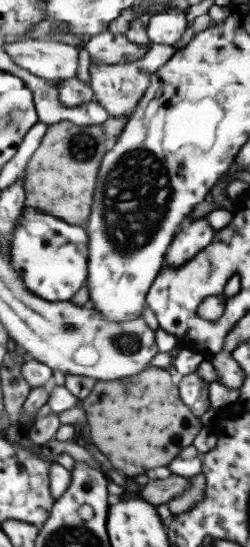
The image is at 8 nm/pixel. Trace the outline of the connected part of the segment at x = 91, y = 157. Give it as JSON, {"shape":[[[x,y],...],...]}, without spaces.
{"shape":[[[69,121],[59,122],[49,125],[47,135],[39,149],[31,157],[26,176],[23,178],[27,189],[26,206],[35,208],[39,212],[53,215],[67,221],[69,224],[87,224],[91,216],[91,206],[93,206],[93,196],[97,188],[97,176],[101,170],[101,160],[107,154],[107,136],[105,136],[103,125],[99,126],[77,126]]]}

